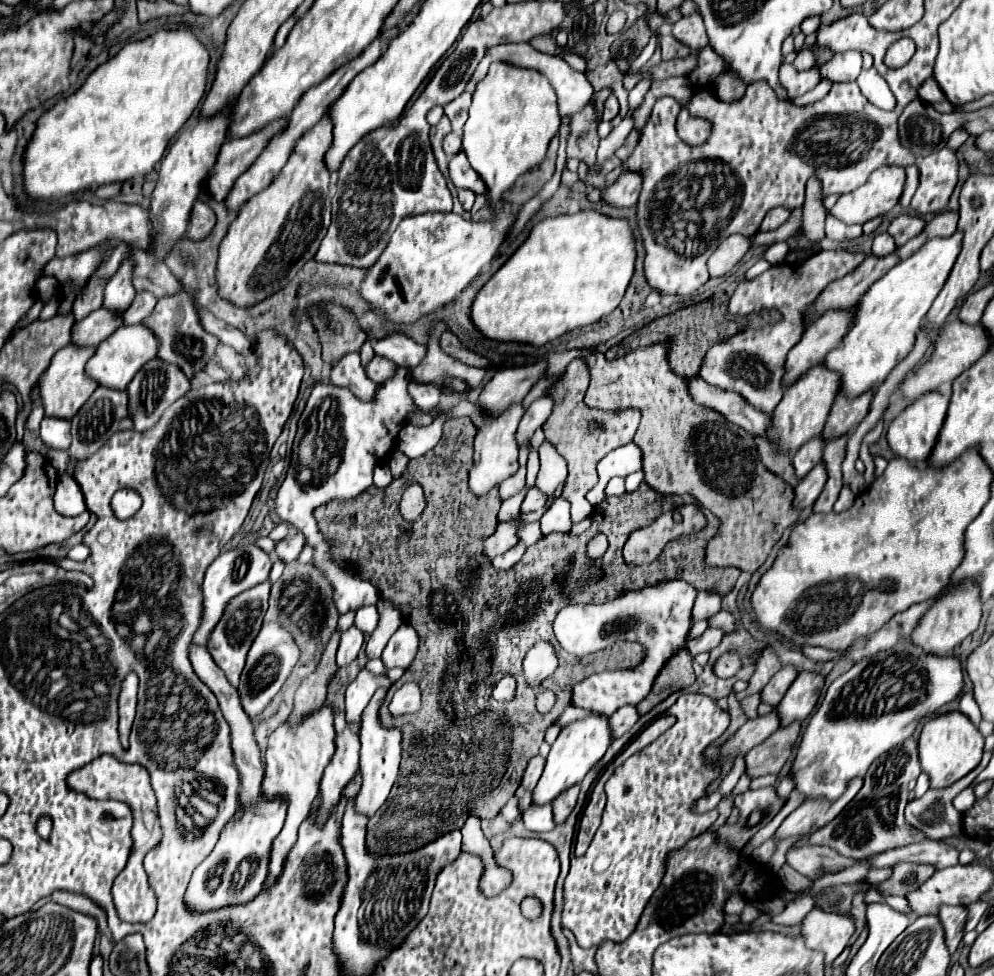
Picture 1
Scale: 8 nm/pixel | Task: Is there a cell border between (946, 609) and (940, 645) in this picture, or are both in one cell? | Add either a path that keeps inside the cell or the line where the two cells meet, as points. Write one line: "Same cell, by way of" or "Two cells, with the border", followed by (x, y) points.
Same cell, by way of (938, 627)

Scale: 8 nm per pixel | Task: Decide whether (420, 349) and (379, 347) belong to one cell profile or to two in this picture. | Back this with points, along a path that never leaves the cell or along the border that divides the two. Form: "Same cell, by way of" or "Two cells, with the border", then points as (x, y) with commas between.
Same cell, by way of (399, 350)

